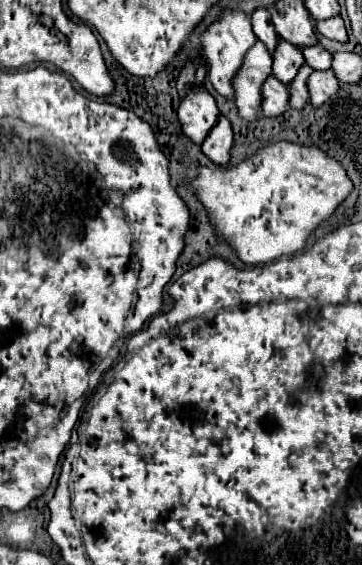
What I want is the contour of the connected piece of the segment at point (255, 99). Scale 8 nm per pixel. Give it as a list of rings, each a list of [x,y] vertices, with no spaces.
[[[257,43],[249,57],[245,57],[245,65],[241,67],[241,73],[233,79],[235,87],[235,103],[239,109],[239,117],[243,121],[255,121],[261,111],[261,87],[265,79],[271,75],[273,59],[267,53],[265,45]]]

